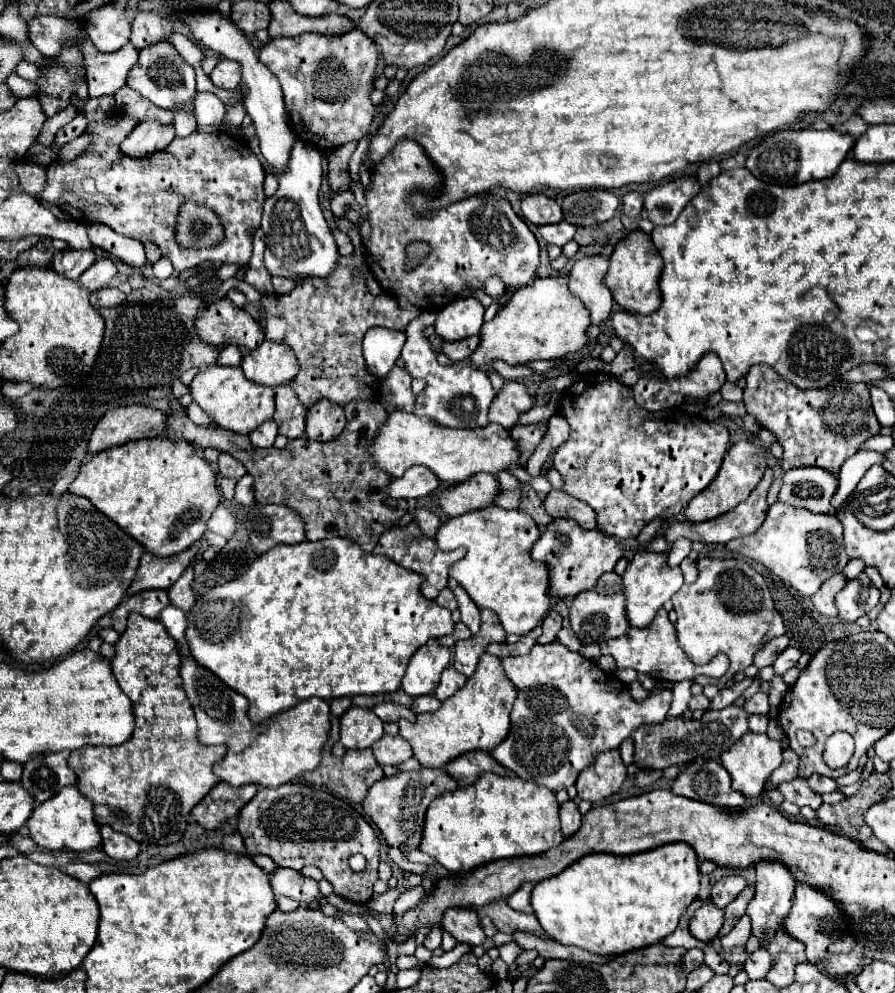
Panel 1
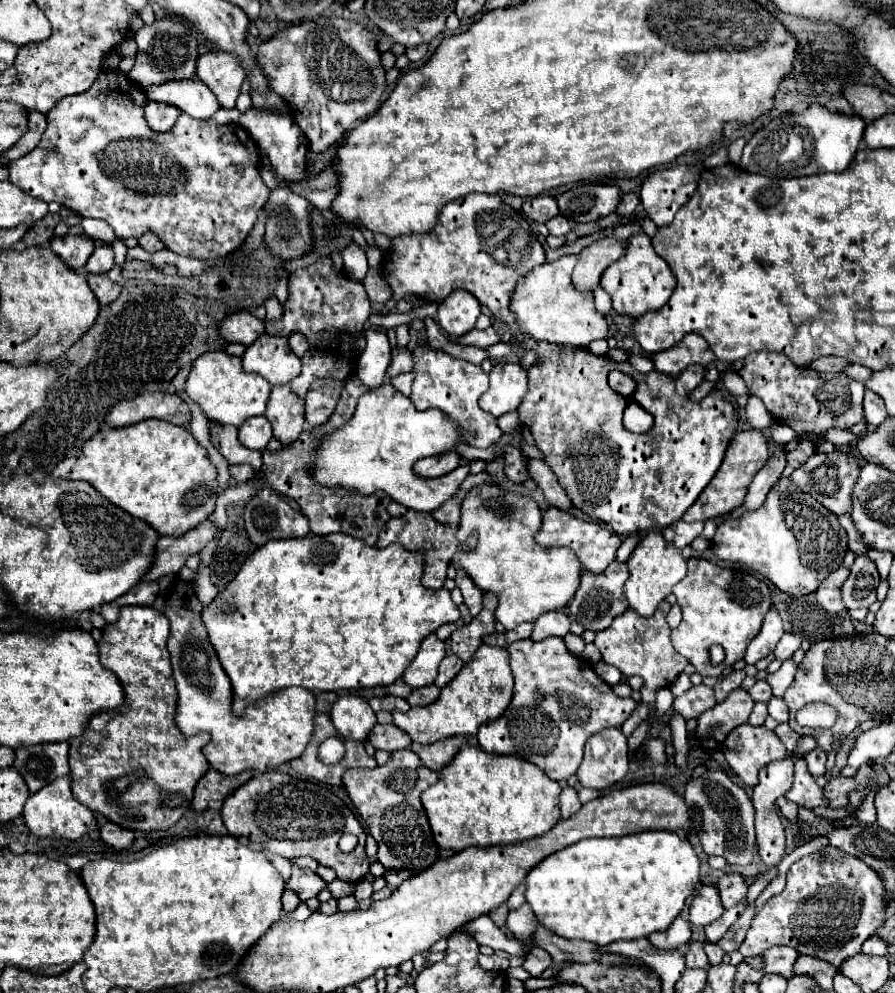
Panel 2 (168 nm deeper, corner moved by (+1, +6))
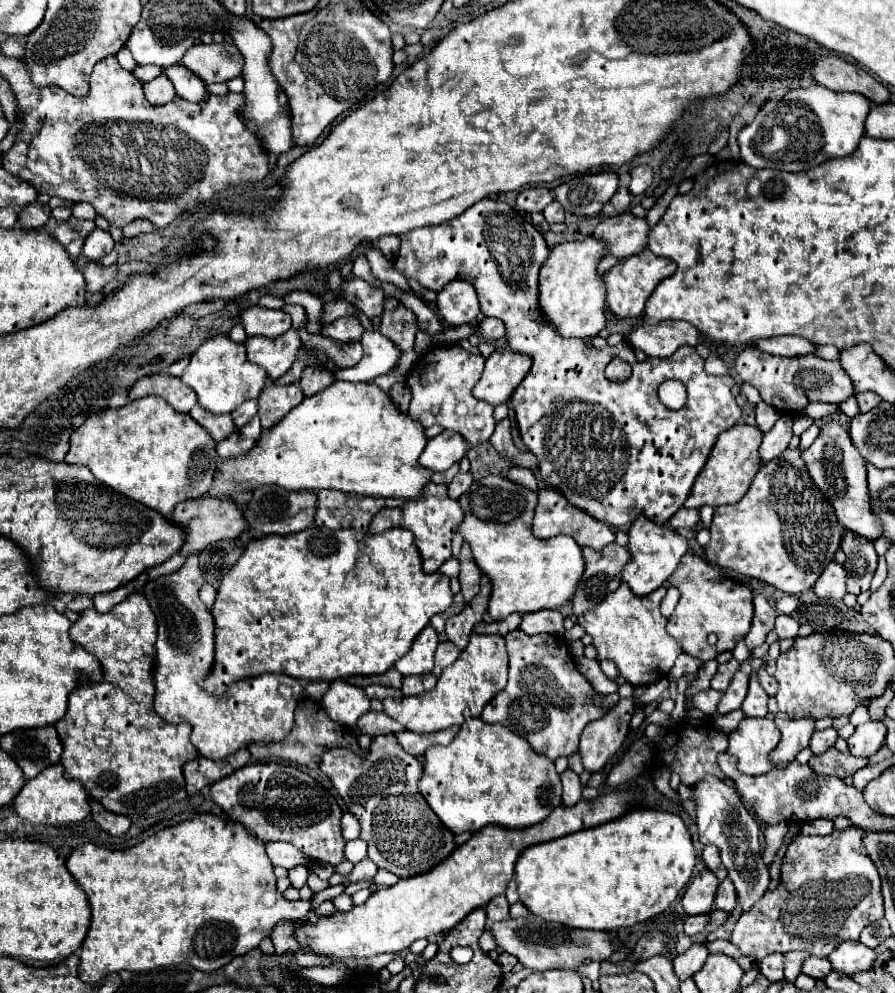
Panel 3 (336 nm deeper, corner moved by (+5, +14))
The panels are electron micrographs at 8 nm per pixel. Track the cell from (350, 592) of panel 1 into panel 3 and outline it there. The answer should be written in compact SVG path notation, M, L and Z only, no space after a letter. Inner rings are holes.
M321 527L253 539L217 589L217 599L211 607L215 619L215 665L201 685L209 695L221 697L229 685L263 673L285 673L305 681L379 675L395 665L429 619L447 611L451 603L449 577L423 573L413 533L405 529L363 535L359 541L353 529L329 531Z

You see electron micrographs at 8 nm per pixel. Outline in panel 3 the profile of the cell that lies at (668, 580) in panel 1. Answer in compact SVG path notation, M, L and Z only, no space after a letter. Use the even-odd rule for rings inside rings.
M637 517L637 521L633 521L633 525L629 529L627 549L631 553L631 561L625 565L621 577L635 595L645 597L647 593L653 593L655 589L659 589L671 577L671 573L677 569L681 557L687 553L687 539L681 535L675 535L665 525L657 525L657 523L649 521L647 517Z

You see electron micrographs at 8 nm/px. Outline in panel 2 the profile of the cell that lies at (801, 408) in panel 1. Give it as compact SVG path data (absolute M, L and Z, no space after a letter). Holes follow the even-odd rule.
M757 351L751 353L737 371L747 383L749 393L759 397L767 411L797 433L819 433L831 427L847 429L863 421L863 383L843 373L817 373L813 369L797 369L785 355Z

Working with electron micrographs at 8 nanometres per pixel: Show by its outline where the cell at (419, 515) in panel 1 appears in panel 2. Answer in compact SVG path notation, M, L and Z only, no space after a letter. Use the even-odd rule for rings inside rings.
M453 495L449 501L445 501L445 505L441 505L437 511L433 511L433 517L439 523L451 523L451 525L459 523L459 515L461 515L461 501L457 495Z

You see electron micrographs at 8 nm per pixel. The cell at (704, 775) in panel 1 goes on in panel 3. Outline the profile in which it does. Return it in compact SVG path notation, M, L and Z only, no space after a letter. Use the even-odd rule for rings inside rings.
M705 775L699 783L695 783L691 787L691 793L693 793L691 799L695 801L699 841L703 845L719 847L721 861L729 873L729 879L737 889L739 903L747 911L763 897L769 885L769 871L759 855L759 825L753 819L753 815L745 809L737 789L713 775Z

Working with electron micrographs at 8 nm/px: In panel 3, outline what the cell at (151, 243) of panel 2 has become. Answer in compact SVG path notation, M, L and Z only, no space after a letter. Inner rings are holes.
M137 219L137 221L129 223L129 225L123 229L123 235L125 235L125 237L137 237L137 235L141 235L141 233L151 233L151 231L155 231L155 227L153 227L151 221L147 221L147 219Z

